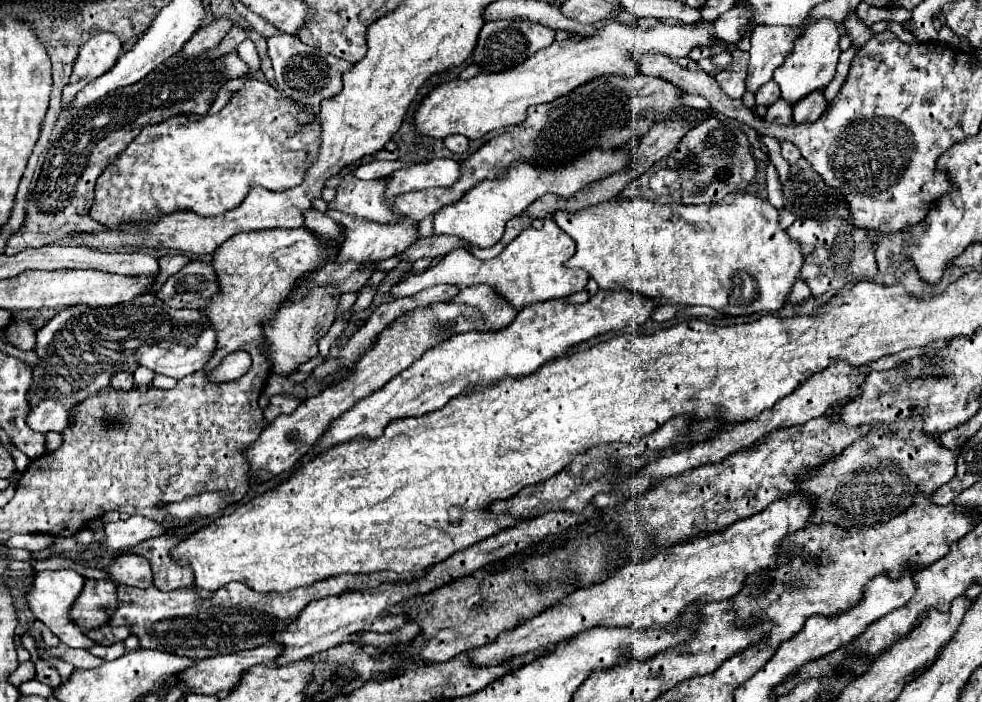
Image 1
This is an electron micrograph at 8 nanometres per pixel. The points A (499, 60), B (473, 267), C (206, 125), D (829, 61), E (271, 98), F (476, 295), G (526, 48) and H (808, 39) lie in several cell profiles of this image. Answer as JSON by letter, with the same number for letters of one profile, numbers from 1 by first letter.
{"A":1,"B":2,"C":3,"D":4,"E":3,"F":5,"G":1,"H":4}

